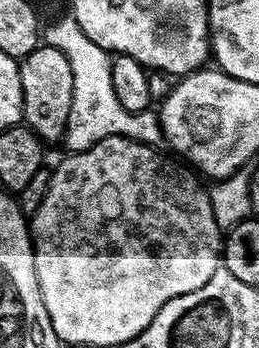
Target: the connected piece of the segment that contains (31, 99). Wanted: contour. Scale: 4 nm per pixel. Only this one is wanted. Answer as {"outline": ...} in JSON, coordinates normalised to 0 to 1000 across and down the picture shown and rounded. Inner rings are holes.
{"outline":[[[166,124],[124,155],[108,155],[73,181],[77,247],[85,250],[85,342],[97,365],[120,368],[151,397],[162,399],[166,417],[193,420],[243,399],[263,362],[263,328],[278,316],[278,190],[263,190],[263,167],[236,135],[205,138],[201,129]]]}

